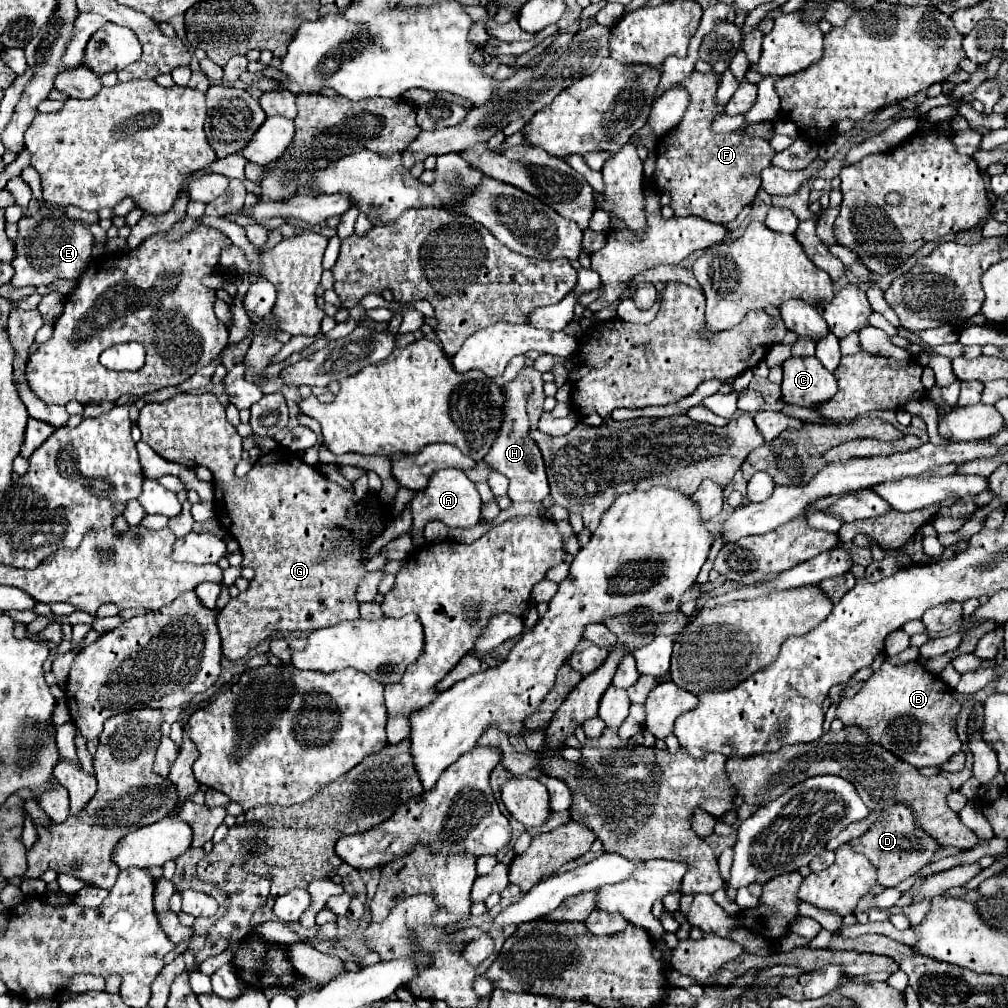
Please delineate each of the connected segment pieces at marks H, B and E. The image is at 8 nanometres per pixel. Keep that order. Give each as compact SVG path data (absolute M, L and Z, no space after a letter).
M515 377L511 383L507 383L503 387L505 397L507 397L507 405L505 405L505 419L503 419L503 427L499 431L497 441L493 443L493 449L489 451L489 455L485 457L485 461L499 473L503 473L509 479L509 499L511 501L529 501L529 503L537 503L543 501L549 495L549 485L547 485L547 475L545 475L545 465L543 465L543 457L541 451L537 449L535 441L529 437L529 417L525 411L525 403L527 403L527 395L531 393L531 383L523 377Z
M887 661L875 671L863 685L863 689L837 705L835 717L845 725L863 727L869 741L881 745L901 761L913 767L937 767L957 751L961 741L957 737L957 717L961 705L953 699L949 687L921 663L913 661L907 665L889 665Z
M45 207L37 217L23 217L19 223L19 237L15 239L17 257L13 259L15 277L11 281L13 287L25 285L49 285L59 279L79 279L89 265L93 235L87 225L81 221L73 221L65 217L61 207Z

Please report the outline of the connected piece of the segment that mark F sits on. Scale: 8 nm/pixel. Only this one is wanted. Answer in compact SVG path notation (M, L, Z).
M695 71L679 83L689 91L691 103L677 131L671 133L671 137L661 137L657 143L657 169L653 183L657 191L671 193L671 207L677 217L693 215L713 223L729 223L755 199L761 185L761 169L771 165L775 151L765 139L755 139L737 131L729 135L717 135L711 131L711 121L723 113L723 107L717 109L715 105L717 81L719 77L715 73L703 75Z

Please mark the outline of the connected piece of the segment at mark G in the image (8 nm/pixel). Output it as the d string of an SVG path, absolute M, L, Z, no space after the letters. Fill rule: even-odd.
M179 393L175 397L171 397L169 401L165 403L147 403L143 409L141 409L141 415L139 415L139 429L143 433L143 441L155 451L159 453L163 459L167 461L173 461L173 463L181 463L181 465L187 465L187 467L207 467L211 473L213 473L213 485L215 485L215 515L219 517L221 523L227 523L227 531L239 541L241 545L241 553L243 553L243 567L251 567L255 571L255 577L253 581L249 583L249 589L239 593L235 599L231 599L221 611L219 611L219 617L217 617L217 627L219 627L219 635L221 635L221 649L223 649L223 655L231 661L235 659L241 659L243 655L247 655L251 649L255 649L263 639L267 639L273 631L315 631L315 629L323 629L323 627L331 627L331 625L337 625L345 619L357 619L359 617L359 603L355 601L355 591L357 591L357 583L359 579L365 575L365 569L363 569L363 561L367 559L367 547L371 545L371 541L379 535L379 527L383 527L387 523L387 513L389 509L381 503L381 501L375 501L373 497L367 497L363 499L361 503L355 503L353 501L353 491L347 491L343 487L339 487L337 483L329 481L323 473L319 473L315 467L309 467L301 461L299 455L295 453L285 453L285 449L275 449L271 453L265 453L257 459L257 463L253 465L253 469L245 475L245 477L235 477L233 469L237 467L237 463L241 461L241 437L239 433L235 431L235 427L231 427L225 419L225 407L217 401L215 395L211 393L205 393L205 395L189 395L189 393ZM351 541L357 541L359 547L355 551L349 551L347 555L333 555L335 549L339 547L349 547ZM329 553L329 559L325 561L319 561L319 557L327 555Z

